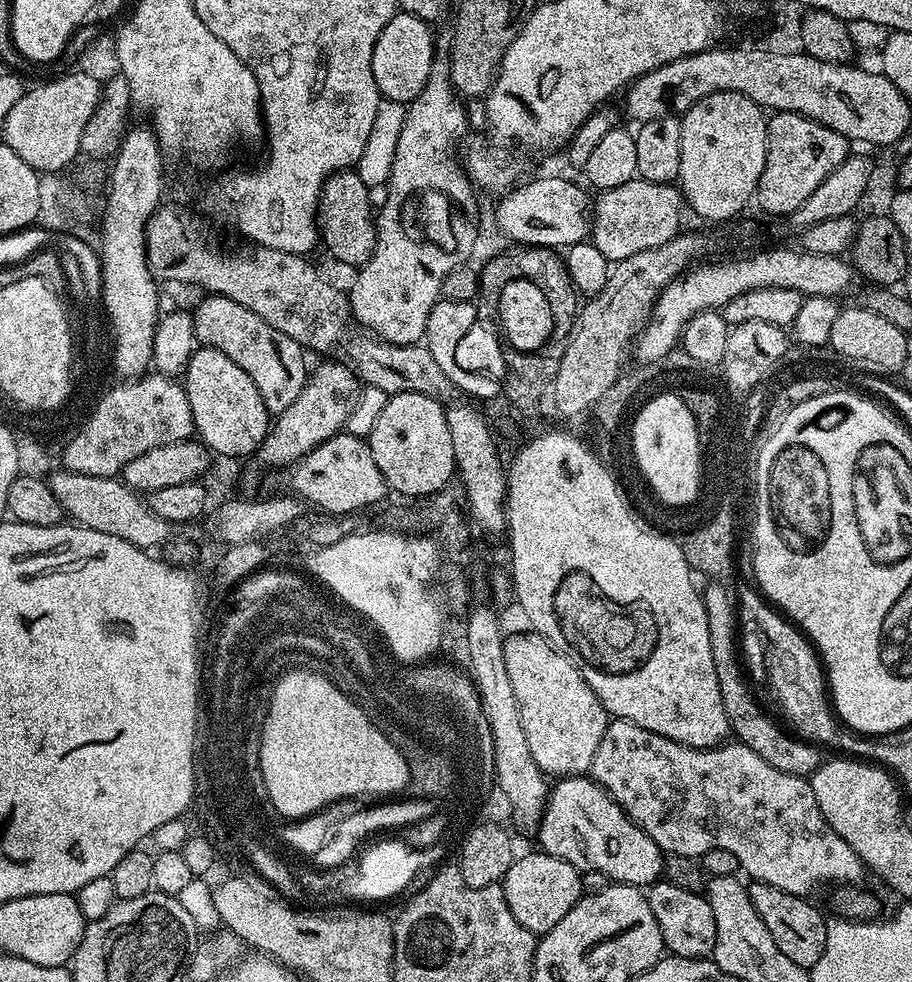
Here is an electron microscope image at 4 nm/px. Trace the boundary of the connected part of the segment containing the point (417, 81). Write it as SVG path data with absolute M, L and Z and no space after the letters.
M397 11L390 22L386 22L386 30L378 34L372 55L372 69L374 82L383 99L407 106L414 98L418 98L418 94L422 94L422 86L426 86L434 55L434 32L428 28L431 28L429 21Z

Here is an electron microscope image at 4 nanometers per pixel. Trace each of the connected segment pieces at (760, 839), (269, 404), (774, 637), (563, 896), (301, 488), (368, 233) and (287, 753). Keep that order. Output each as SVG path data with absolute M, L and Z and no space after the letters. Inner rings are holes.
M613 719L608 725L606 734L602 734L602 742L598 742L598 750L594 750L594 762L590 769L591 779L595 780L601 788L604 789L613 802L615 802L626 815L631 818L652 841L659 846L660 851L673 856L691 856L698 858L702 854L706 854L706 850L714 850L721 848L722 850L730 850L734 854L734 858L738 858L743 875L752 880L761 880L770 886L778 886L778 890L786 890L795 896L807 897L808 891L815 886L819 880L840 880L836 882L852 882L852 880L862 873L862 865L860 859L854 854L854 850L850 850L850 846L846 846L846 842L841 836L832 829L829 824L824 821L824 816L820 813L818 802L814 798L814 790L811 783L803 776L795 776L794 774L786 774L782 770L778 770L774 766L770 766L770 762L766 762L766 758L758 758L758 754L754 754L754 750L750 750L745 744L739 742L728 742L723 746L714 748L686 748L684 745L674 742L670 738L666 738L662 734L654 734L650 730L646 730L642 726L638 726L629 720Z
M208 294L203 298L205 300L191 313L197 345L226 354L234 366L246 370L254 386L258 386L258 394L262 394L269 414L284 412L286 406L302 394L302 386L308 381L310 368L304 365L305 349L294 342L294 338L286 338L282 330L274 330L274 326L262 322L254 310L246 310L246 306L225 296Z
M759 596L756 600L748 600L748 610L760 620L760 626L757 629L757 631L764 636L764 640L766 642L766 652L764 654L764 662L766 664L766 670L768 672L768 684L769 687L772 688L773 686L778 686L778 684L784 684L784 686L780 686L780 693L775 695L776 700L784 700L783 704L786 704L786 707L783 708L782 712L785 711L787 708L790 708L792 710L792 715L790 715L788 718L786 718L787 723L790 726L794 726L795 729L793 731L801 738L806 739L810 741L811 743L819 744L822 746L825 746L824 744L831 744L831 746L837 746L840 742L841 738L843 737L846 740L852 740L855 737L855 733L852 732L851 729L843 729L839 730L838 726L840 727L839 721L837 720L837 717L835 716L835 713L833 712L831 703L829 702L827 693L826 693L826 680L824 677L824 667L823 663L821 662L819 655L813 646L812 642L808 640L808 638L804 635L804 633L797 628L794 624L791 623L790 620L788 620L787 617L784 617L779 611L776 611L762 596Z
M535 850L529 856L517 855L512 861L510 870L506 870L502 881L506 906L510 906L510 914L526 926L526 930L543 934L554 930L572 907L580 901L580 869L574 867L549 852Z
M341 430L322 442L313 452L295 465L292 476L295 495L303 498L309 505L317 504L324 514L343 516L359 513L359 508L379 505L384 495L389 495L388 483L384 480L378 462L370 454L367 439L353 436L347 430Z
M345 170L335 172L329 176L324 184L324 189L320 191L320 207L318 209L318 236L328 247L328 252L336 260L341 260L344 264L349 264L352 270L359 269L376 249L376 222L374 219L374 204L372 208L373 193L363 184L362 179L356 170Z
M289 678L280 683L278 695L273 698L267 705L266 711L262 716L263 728L259 734L260 738L260 772L265 782L266 794L269 795L270 802L273 803L277 812L281 817L287 818L289 821L298 821L303 817L310 816L312 813L317 813L328 805L337 802L347 801L347 796L378 796L374 798L388 798L393 794L400 794L404 787L410 784L410 764L406 759L405 753L394 746L384 744L383 738L376 736L373 728L368 728L368 724L360 716L351 709L351 705L347 704L340 696L336 696L336 691L333 688L322 686L320 680L315 678Z

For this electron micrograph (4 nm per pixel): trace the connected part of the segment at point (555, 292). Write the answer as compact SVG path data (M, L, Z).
M513 243L512 248L504 248L497 256L492 256L484 264L484 269L479 269L478 275L480 277L480 289L475 298L476 314L481 321L488 320L497 315L498 312L498 298L502 294L502 286L506 286L506 282L511 280L529 280L534 282L542 290L542 294L546 294L546 302L550 302L550 310L554 318L554 332L557 337L567 337L568 332L572 329L572 324L576 320L576 313L578 311L578 293L576 287L572 284L572 279L568 273L568 266L565 257L561 255L555 248L544 248L540 244L517 244Z

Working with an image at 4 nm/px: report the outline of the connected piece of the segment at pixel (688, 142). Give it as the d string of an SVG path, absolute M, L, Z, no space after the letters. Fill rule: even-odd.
M715 92L706 98L702 98L697 104L693 104L689 112L683 113L680 125L682 126L682 162L680 163L680 175L678 187L683 199L704 220L728 220L736 216L755 197L758 178L762 178L762 166L766 166L766 150L768 149L768 120L765 109L761 108L750 98L746 98L737 92Z

